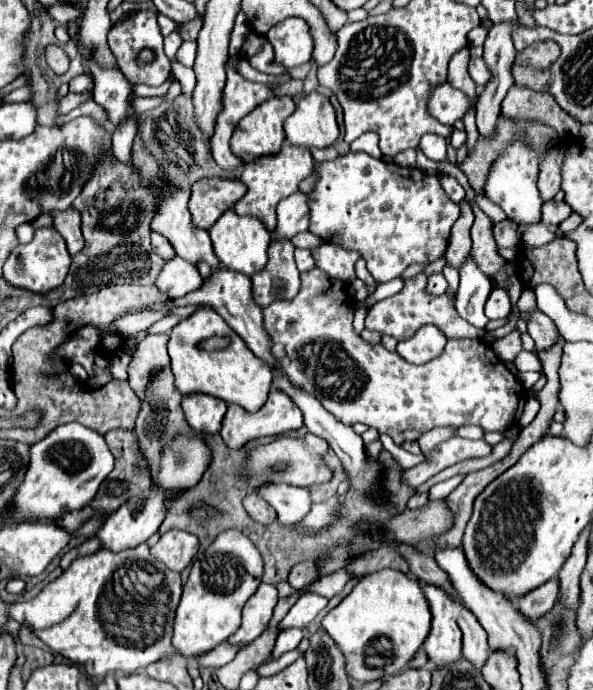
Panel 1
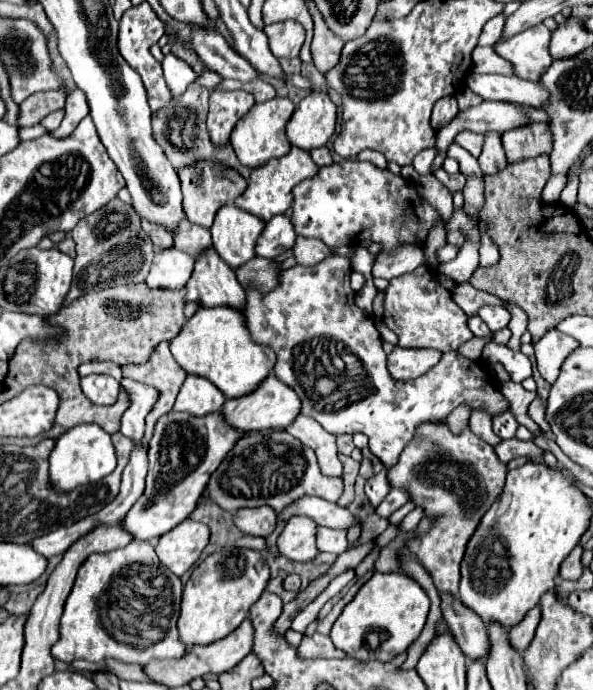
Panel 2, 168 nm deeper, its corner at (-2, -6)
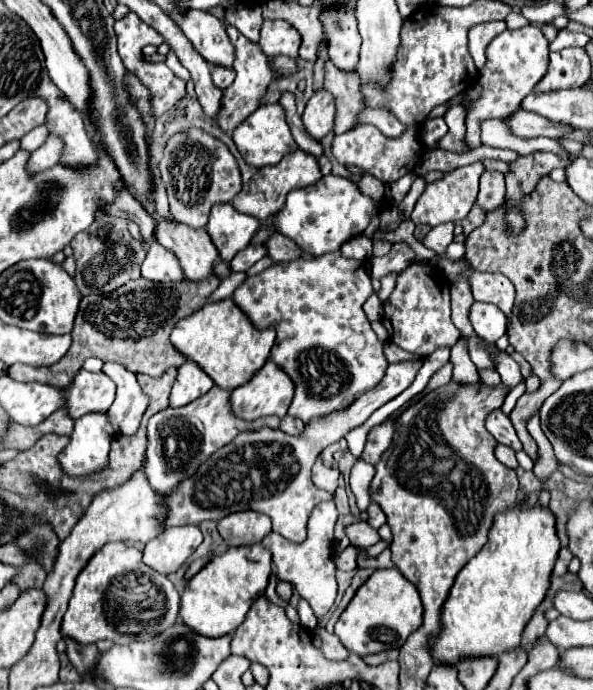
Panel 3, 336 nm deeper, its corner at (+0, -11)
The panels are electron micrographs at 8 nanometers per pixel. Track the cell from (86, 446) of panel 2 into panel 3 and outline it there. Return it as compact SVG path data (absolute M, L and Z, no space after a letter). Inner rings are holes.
M91 413L75 421L69 445L61 451L59 463L67 477L83 477L103 471L109 465L113 427L103 413Z

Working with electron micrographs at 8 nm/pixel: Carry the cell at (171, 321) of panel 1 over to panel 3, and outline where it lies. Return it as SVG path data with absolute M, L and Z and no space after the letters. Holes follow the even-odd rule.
M245 272L232 273L229 277L221 279L218 288L211 294L208 301L219 301L231 297L234 290L247 278Z

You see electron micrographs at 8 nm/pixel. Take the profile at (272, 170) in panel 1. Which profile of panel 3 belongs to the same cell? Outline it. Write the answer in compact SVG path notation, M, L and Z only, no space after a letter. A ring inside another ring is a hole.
M301 149L285 155L281 159L281 163L277 165L267 165L267 167L261 167L247 183L243 183L243 189L241 189L241 195L237 195L233 199L233 205L239 213L245 213L245 215L251 215L255 219L259 219L261 223L267 221L269 217L277 215L283 207L285 207L285 195L293 189L301 189L301 187L309 187L313 183L317 183L321 179L321 171L319 171L319 165L317 165L317 159Z

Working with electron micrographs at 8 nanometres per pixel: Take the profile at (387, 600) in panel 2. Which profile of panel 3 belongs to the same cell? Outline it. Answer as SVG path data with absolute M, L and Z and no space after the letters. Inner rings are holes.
M377 569L355 593L347 609L335 623L335 635L343 647L359 657L399 649L405 639L423 623L423 603L417 587L399 569Z

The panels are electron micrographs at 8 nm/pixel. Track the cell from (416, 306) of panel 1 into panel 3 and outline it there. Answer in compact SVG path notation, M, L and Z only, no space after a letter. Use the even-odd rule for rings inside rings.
M411 263L397 277L393 293L383 303L383 319L389 325L391 341L419 357L429 357L439 347L453 347L461 337L459 329L451 321L449 281L437 267L429 265Z

